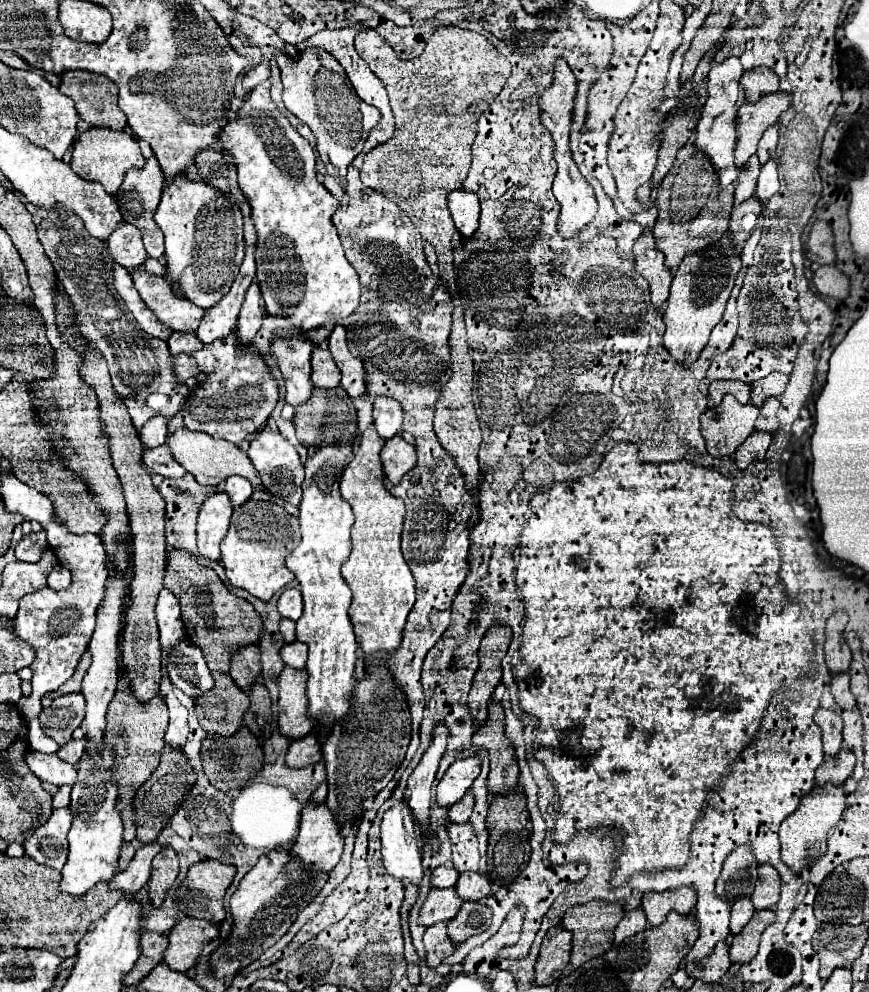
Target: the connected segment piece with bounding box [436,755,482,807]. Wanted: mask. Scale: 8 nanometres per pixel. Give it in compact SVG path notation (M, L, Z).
M476 755L452 763L438 783L436 789L438 803L442 807L450 807L458 799L462 799L462 795L472 787L474 779L480 775L480 767L482 767L482 759L478 759Z

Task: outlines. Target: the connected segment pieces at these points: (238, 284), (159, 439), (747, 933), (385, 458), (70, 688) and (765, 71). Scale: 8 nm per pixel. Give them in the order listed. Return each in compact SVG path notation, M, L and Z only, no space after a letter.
M254 247L246 249L244 263L240 267L240 273L228 291L228 295L210 311L206 311L204 319L200 321L200 327L196 329L196 337L202 343L212 343L216 339L224 339L230 335L238 325L238 311L242 307L242 299L246 295L246 289L256 277L256 263L254 263Z
M160 413L154 415L154 417L144 425L144 429L140 431L140 439L142 439L144 449L164 445L166 435L168 435L168 417L164 417L164 415L160 415Z
M774 909L754 913L754 917L748 921L748 925L738 935L732 937L732 945L730 945L732 963L748 963L756 955L760 935L770 923L774 923L774 919L776 919Z
M400 435L386 441L380 457L382 457L382 463L384 463L384 473L386 473L386 477L390 479L392 485L398 485L402 481L402 477L408 471L412 471L418 463L416 447L406 443Z
M84 653L82 661L78 663L78 669L72 675L72 679L68 679L54 695L60 697L60 695L66 695L66 693L80 693L82 691L82 679L84 679L88 667L90 667L90 653Z
M754 67L744 71L742 85L746 89L748 103L754 103L772 91L778 91L778 75L774 75L770 67Z

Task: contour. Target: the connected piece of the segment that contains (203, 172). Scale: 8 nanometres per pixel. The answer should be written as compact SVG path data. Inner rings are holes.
M214 147L200 151L196 155L196 167L198 167L198 177L204 181L212 177L228 177L228 165L224 161L224 155Z

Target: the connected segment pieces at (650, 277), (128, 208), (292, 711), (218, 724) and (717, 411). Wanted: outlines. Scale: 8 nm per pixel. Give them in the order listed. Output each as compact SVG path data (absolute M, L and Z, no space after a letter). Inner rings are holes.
M652 229L644 231L636 243L634 243L634 255L636 255L636 271L650 283L652 293L652 305L660 309L664 301L668 299L670 283L672 283L672 269L666 267L662 251L656 249Z
M150 157L144 165L144 169L130 169L128 175L124 177L120 191L116 193L116 203L120 207L120 213L124 217L124 221L128 221L130 225L134 225L140 233L142 233L142 241L146 247L146 253L150 257L160 257L164 253L164 239L162 239L162 229L154 223L154 211L160 203L160 195L162 195L162 187L164 187L164 175L162 169L156 161L156 157Z
M286 667L278 677L280 691L280 733L290 739L302 739L314 729L314 719L306 715L306 669Z
M222 673L212 675L216 681L214 691L194 699L198 721L208 733L234 735L238 727L242 727L242 717L246 707L250 707L250 699L230 677Z
M726 395L720 405L702 415L702 435L712 457L730 457L754 431L758 407L742 405L736 397Z

